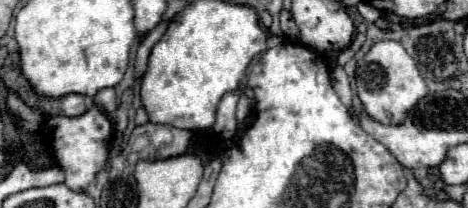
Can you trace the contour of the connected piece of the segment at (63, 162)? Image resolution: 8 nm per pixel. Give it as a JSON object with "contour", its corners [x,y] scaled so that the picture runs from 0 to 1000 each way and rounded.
{"contour":[[[209,514],[184,534],[171,563],[103,563],[98,620],[111,639],[111,697],[120,716],[120,784],[141,832],[141,889],[158,918],[179,918],[201,841],[226,793],[231,764],[231,668],[239,639],[239,591]]]}

